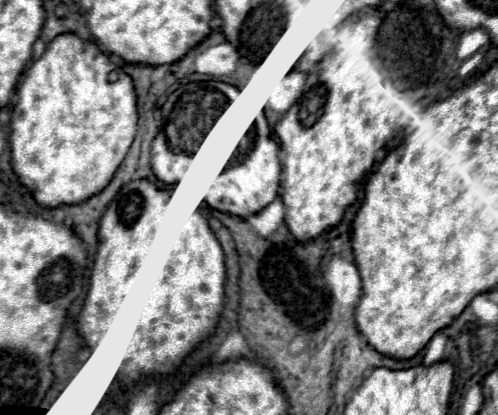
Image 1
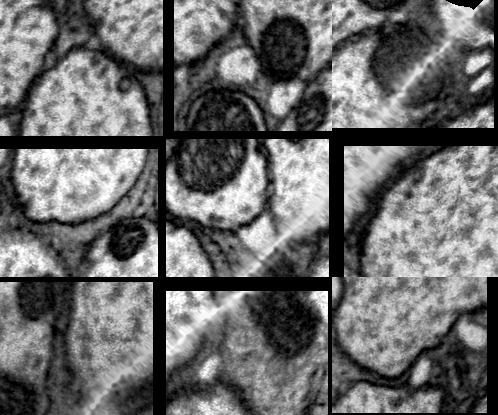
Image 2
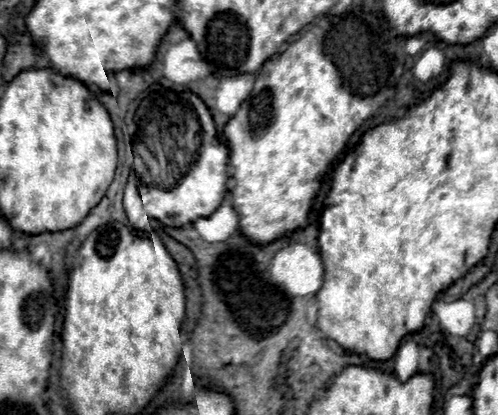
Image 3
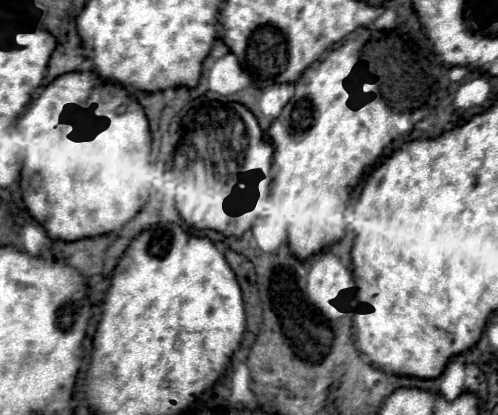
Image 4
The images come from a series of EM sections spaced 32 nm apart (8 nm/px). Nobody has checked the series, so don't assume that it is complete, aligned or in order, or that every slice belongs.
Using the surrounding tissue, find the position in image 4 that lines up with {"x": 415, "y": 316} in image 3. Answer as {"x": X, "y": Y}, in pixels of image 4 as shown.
{"x": 464, "y": 333}

